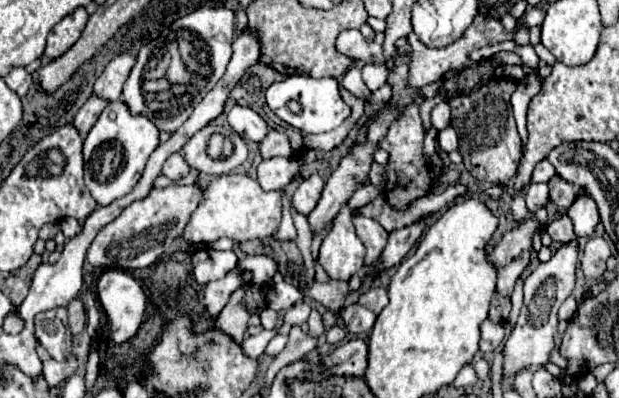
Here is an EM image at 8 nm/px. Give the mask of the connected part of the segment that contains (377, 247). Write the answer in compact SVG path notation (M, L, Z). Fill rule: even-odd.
M354 216L354 226L356 226L356 234L362 240L362 244L366 246L366 266L378 266L386 240L388 240L388 232L374 220L366 218L366 216Z

